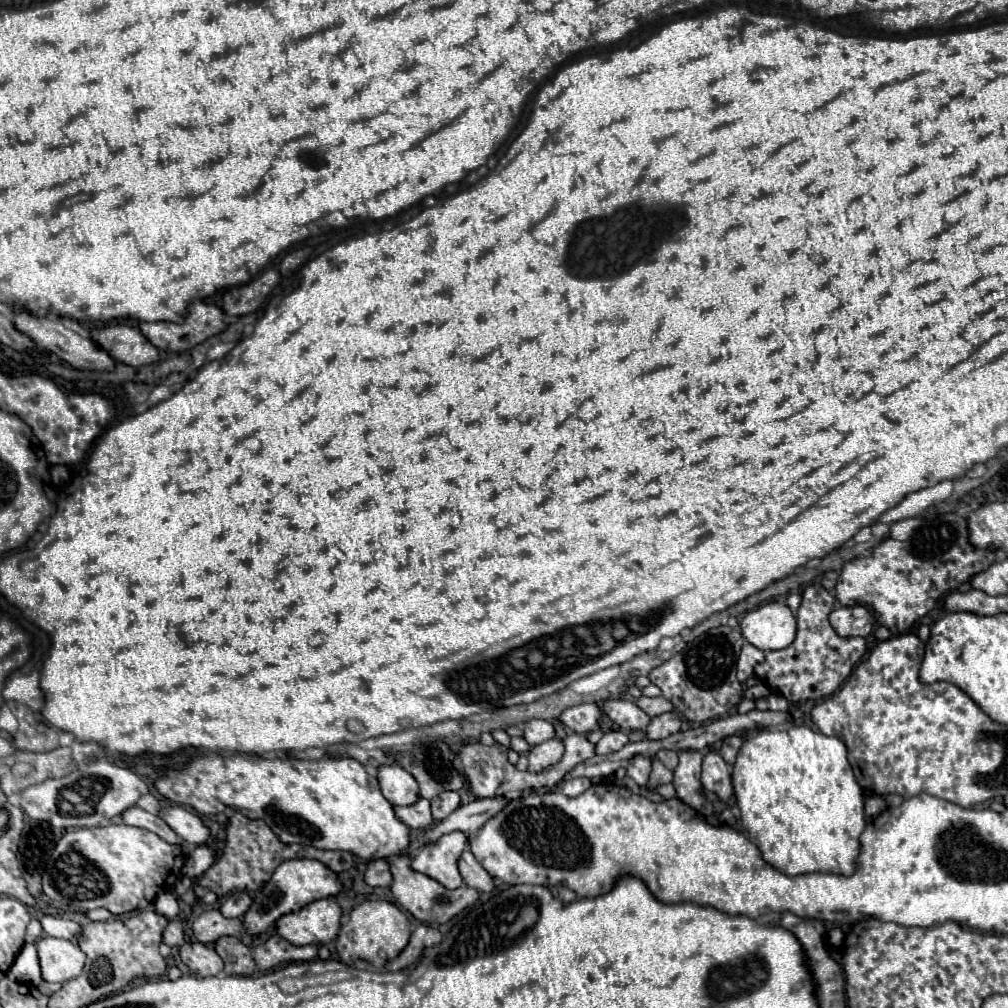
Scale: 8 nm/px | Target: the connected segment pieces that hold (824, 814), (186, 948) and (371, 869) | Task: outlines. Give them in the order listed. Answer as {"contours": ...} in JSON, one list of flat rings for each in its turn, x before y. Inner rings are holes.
{"contours":[[[791,727,789,731,761,731,757,737,745,739,741,745,741,751,737,755,735,767,733,767,733,787,735,787,735,797,737,797,737,807,741,809,741,823,743,829,747,831,749,839,759,847,763,859,775,867,777,871,785,875,803,875,803,873,855,873,855,857,859,857,859,835,865,829,865,811,863,811,863,791,855,781,853,769,847,761,847,747,843,745,841,739,829,737,823,733,813,733,809,727]],[[183,943,181,959,193,973,201,977,223,973,223,959,215,953,213,947,207,947,203,943]],[[383,859,371,861,365,871,365,883,371,887,389,887,391,885,391,873,389,865]]]}

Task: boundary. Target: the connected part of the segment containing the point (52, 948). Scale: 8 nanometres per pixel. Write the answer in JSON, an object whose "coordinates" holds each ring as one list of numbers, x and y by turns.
{"coordinates":[[41,937,35,945,39,951,39,963,45,981,65,983,83,973,87,957,83,957,83,951,73,941,57,937]]}

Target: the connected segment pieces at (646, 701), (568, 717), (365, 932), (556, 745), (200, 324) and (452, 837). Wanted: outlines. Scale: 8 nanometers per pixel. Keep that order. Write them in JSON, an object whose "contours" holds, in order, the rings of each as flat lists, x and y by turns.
{"contours":[[[639,697,637,705,649,715,649,717,657,717,661,713,673,711,675,707,671,705,671,701,667,701,665,697]],[[581,703,577,707,569,707,561,713,561,721,563,725,567,725,571,731,575,733,581,733,581,735,587,735,591,733,593,729,599,727,601,719,603,719,603,711,597,703]],[[367,899,350,915,348,923,341,927,336,943,339,958,346,964,363,959,375,967,383,967,387,961,393,961,409,941,411,923,395,903]],[[549,739,541,745,535,745,531,751,529,751,529,769,531,773,541,773,543,769,547,767,553,767,561,761,563,757,563,741,559,739]],[[194,300,185,323,139,323,141,333,161,351,187,351,227,327,221,307]],[[463,831,447,833,433,841,431,845,425,845,419,855,413,857,411,867,419,873,425,873,433,879,437,879,447,889,457,889,463,885,463,877,459,877,459,857,469,847,467,845,469,835]]]}

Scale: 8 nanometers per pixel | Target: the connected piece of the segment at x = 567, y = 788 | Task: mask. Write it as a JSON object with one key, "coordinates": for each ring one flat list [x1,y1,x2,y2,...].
{"coordinates":[[581,777,581,779,569,779,569,781,563,783,561,793,565,793,567,797,579,797,589,785,591,785,591,781,585,779,585,777]]}

